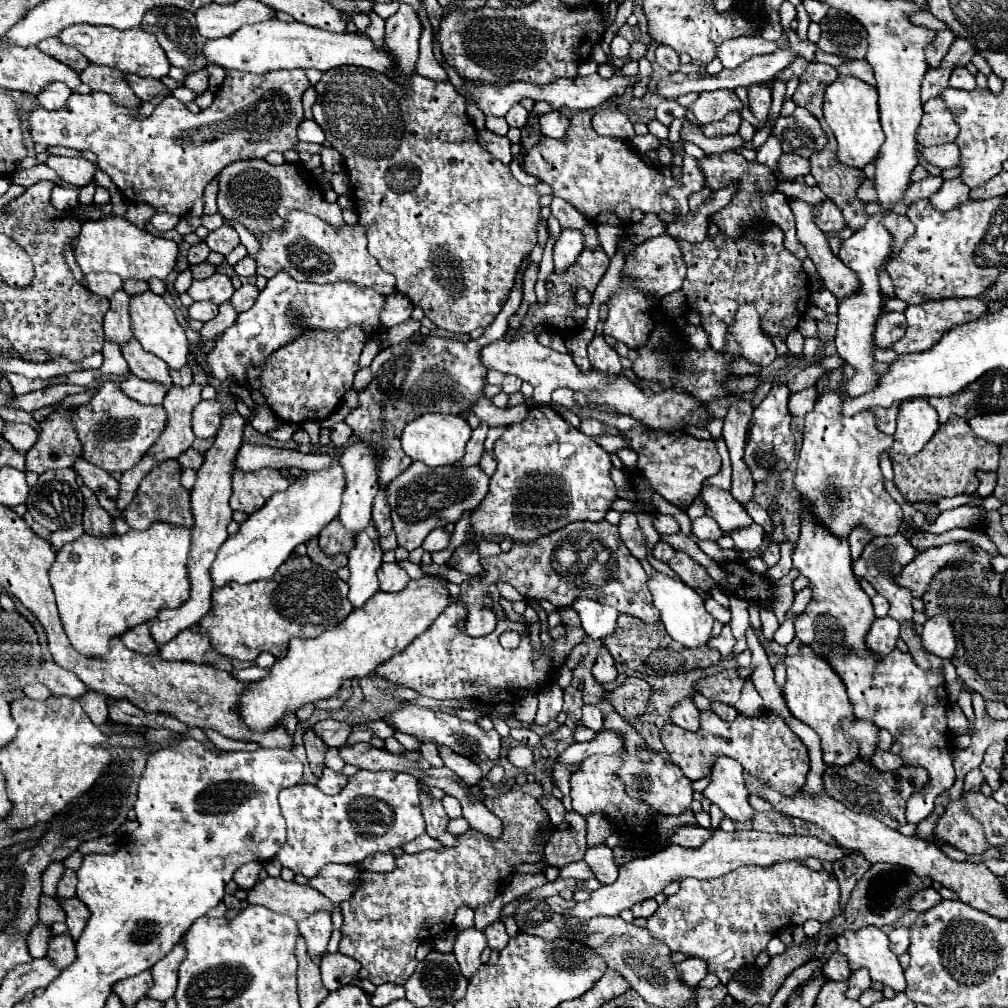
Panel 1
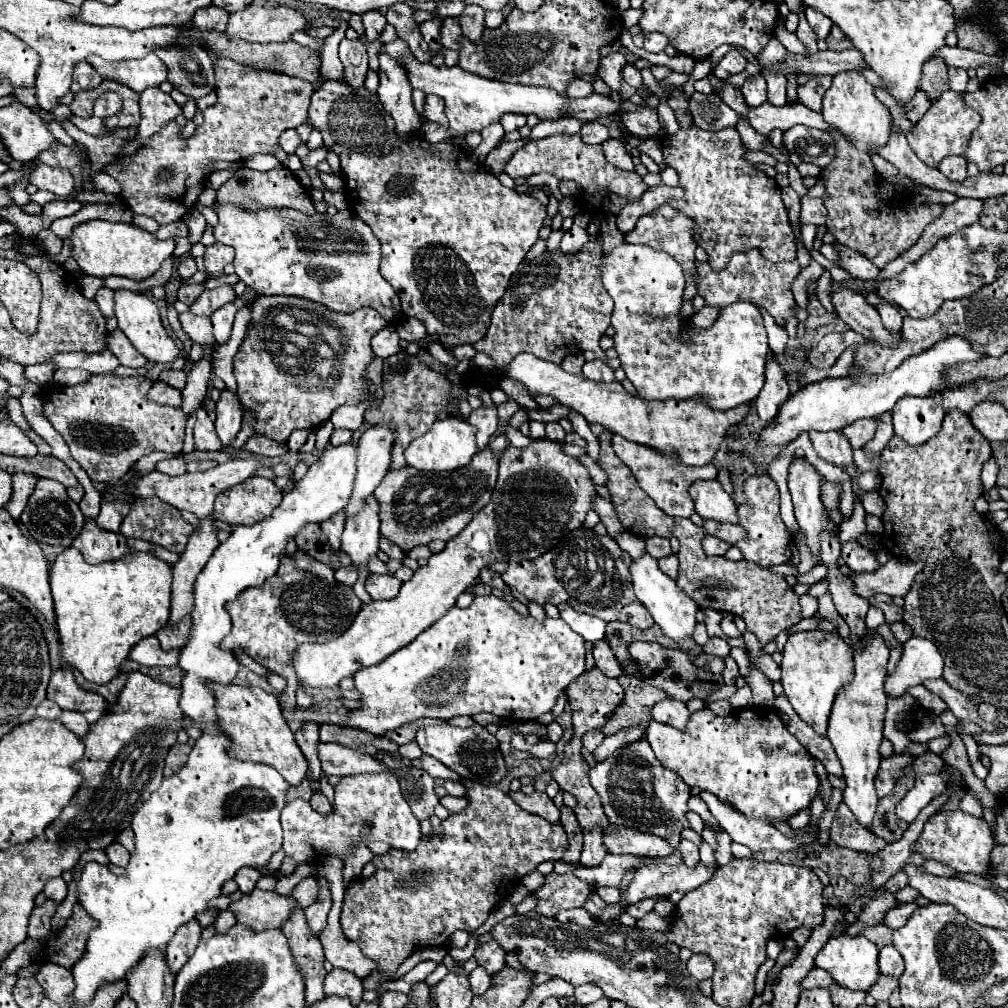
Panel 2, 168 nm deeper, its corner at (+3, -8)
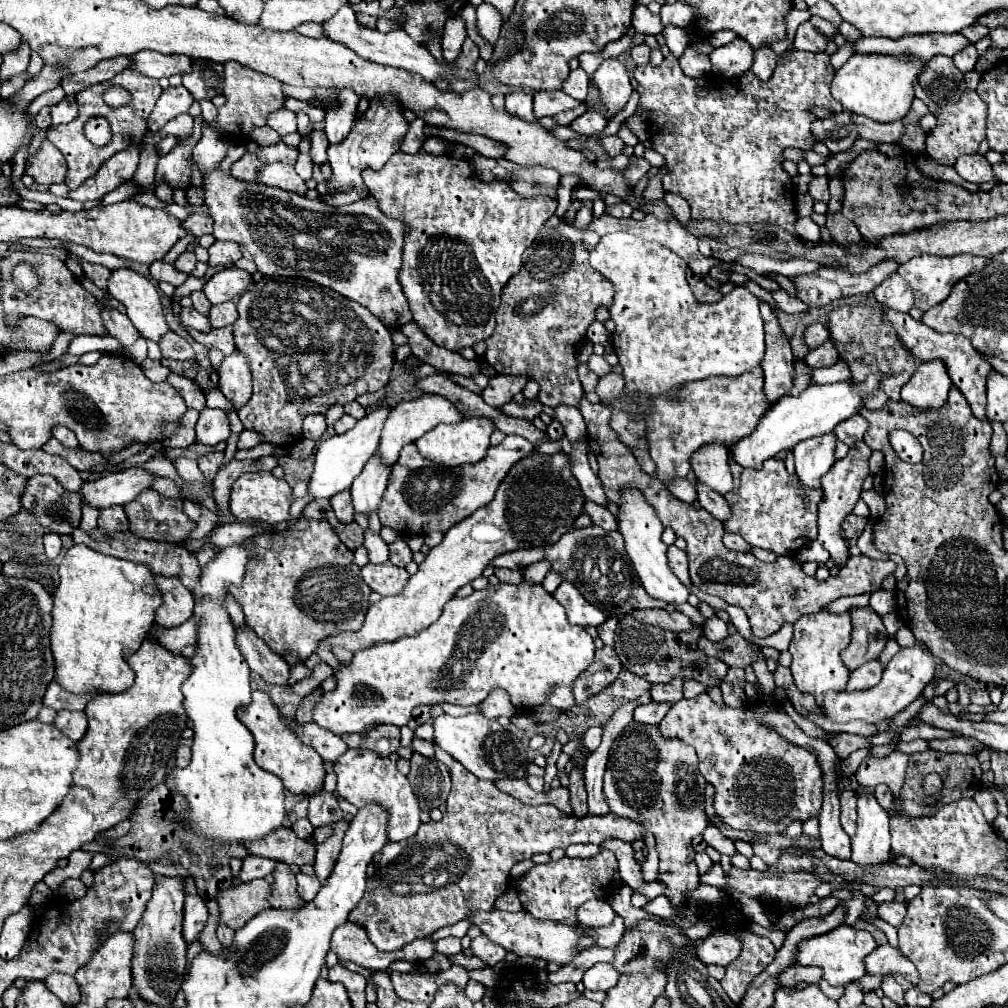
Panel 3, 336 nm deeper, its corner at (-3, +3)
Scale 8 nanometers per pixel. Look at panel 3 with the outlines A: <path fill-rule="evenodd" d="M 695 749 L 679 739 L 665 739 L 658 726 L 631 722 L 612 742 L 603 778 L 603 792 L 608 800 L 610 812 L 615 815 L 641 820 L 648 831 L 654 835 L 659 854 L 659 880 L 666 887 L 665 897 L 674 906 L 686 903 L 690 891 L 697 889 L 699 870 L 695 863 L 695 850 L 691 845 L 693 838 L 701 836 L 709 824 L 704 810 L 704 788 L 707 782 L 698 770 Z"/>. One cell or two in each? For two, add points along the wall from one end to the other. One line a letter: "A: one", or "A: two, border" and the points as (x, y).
A: one

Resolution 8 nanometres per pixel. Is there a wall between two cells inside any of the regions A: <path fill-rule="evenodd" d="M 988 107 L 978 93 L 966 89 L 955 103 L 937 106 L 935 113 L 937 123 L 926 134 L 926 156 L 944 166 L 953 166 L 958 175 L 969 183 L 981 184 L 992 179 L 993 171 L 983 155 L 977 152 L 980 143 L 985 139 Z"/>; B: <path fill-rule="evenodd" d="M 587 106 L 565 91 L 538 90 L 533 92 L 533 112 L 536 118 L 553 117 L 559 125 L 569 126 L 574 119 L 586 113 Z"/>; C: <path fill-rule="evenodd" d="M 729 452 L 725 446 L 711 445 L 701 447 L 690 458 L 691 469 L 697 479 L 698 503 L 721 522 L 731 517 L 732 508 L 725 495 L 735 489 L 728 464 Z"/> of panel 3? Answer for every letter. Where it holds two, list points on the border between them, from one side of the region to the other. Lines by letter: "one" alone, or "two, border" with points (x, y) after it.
A: two, border (976, 152), (961, 154), (953, 162), (953, 166)
B: two, border (583, 104), (560, 111), (553, 117)
C: two, border (697, 482), (702, 482), (710, 489), (724, 496)

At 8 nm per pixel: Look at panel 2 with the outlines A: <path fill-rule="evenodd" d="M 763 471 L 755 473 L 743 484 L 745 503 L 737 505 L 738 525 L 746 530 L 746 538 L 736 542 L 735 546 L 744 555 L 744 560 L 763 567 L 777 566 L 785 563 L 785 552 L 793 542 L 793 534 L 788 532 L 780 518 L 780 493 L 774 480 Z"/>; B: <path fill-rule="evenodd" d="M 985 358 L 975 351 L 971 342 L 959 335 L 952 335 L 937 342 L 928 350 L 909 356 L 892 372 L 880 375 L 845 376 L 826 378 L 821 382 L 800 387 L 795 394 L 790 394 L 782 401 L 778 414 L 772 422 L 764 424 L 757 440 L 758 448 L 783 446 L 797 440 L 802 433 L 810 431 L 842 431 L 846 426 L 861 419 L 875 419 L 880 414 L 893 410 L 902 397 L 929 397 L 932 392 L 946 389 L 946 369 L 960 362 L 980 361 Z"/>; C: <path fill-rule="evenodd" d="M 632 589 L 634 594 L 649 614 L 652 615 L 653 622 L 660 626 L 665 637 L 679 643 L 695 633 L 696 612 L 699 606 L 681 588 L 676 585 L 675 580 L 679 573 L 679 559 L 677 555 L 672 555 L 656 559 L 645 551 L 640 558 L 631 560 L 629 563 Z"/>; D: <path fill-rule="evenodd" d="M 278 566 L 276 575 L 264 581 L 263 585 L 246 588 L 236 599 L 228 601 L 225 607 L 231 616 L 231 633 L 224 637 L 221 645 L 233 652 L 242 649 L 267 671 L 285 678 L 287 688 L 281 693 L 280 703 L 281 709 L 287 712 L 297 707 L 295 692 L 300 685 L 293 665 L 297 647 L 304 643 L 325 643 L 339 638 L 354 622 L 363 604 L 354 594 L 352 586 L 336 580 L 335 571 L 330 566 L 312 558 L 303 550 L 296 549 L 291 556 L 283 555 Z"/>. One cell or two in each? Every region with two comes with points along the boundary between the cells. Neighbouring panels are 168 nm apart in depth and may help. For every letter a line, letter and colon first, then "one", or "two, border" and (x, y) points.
A: one
B: one
C: two, border (658, 559), (658, 566), (674, 581)
D: one

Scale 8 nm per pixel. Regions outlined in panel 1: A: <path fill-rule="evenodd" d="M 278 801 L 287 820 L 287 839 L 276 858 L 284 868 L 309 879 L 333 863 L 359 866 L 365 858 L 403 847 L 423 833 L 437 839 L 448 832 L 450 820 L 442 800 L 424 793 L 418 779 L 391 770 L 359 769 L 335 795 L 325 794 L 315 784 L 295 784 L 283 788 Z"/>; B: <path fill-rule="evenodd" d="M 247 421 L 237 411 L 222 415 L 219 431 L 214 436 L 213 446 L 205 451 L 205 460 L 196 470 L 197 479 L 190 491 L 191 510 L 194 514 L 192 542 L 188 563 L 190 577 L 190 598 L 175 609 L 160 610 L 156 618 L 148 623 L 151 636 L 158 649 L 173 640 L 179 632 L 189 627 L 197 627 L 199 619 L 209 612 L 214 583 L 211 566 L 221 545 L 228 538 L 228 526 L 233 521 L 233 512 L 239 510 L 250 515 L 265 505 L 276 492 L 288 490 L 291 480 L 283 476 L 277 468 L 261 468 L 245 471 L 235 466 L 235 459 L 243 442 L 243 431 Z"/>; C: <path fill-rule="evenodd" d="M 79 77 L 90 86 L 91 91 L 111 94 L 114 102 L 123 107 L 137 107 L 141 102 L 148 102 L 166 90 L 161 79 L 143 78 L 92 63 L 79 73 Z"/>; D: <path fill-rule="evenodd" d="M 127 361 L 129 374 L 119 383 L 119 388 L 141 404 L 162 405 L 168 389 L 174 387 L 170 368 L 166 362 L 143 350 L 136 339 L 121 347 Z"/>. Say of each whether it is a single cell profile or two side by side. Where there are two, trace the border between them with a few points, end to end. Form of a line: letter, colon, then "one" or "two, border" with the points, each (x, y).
A: two, border (421, 790), (419, 792), (419, 802), (426, 832)
B: two, border (236, 468), (231, 474), (231, 495), (228, 502), (233, 511)
C: two, border (122, 72), (122, 77), (141, 101)
D: two, border (130, 373), (143, 380), (159, 383), (167, 389)

